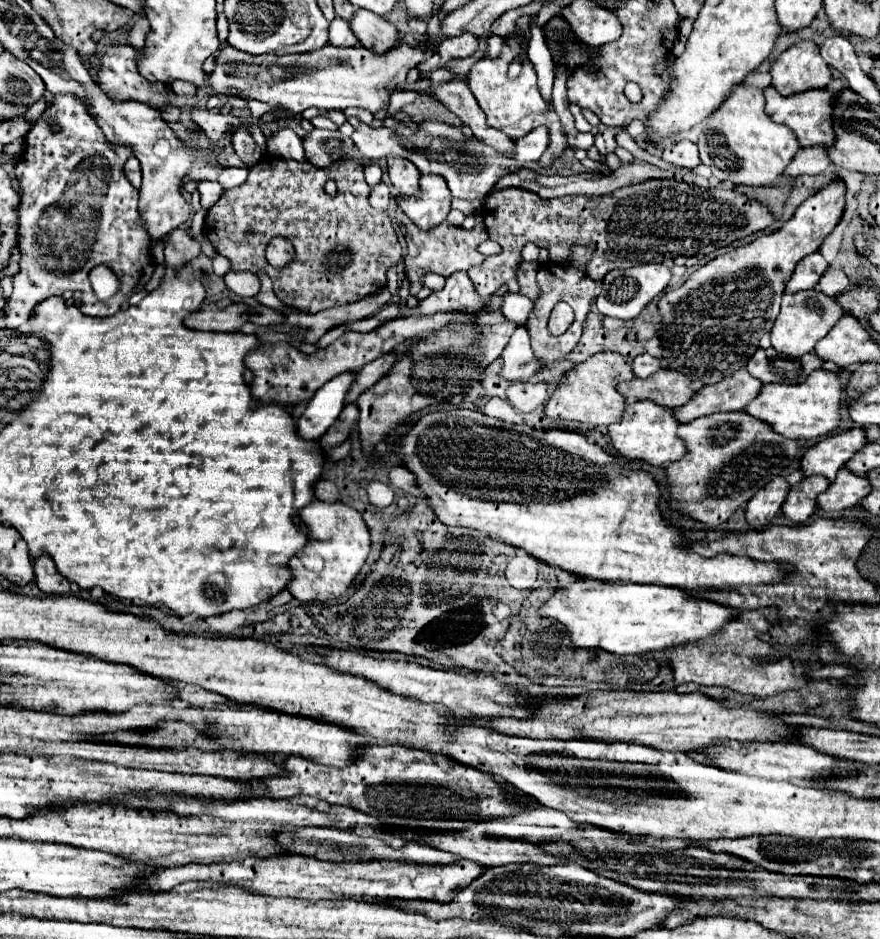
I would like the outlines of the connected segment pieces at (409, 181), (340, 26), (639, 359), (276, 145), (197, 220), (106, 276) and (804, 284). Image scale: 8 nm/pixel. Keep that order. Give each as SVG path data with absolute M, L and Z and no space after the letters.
M387 159L387 173L399 193L413 195L419 191L419 171L409 159Z
M335 17L331 21L331 25L329 25L329 43L335 45L335 47L355 47L359 41L353 35L349 23L339 19L339 17Z
M641 353L641 355L637 355L633 359L631 367L633 367L635 377L649 377L649 375L653 375L653 373L657 373L661 369L661 361L647 355L647 353Z
M285 127L285 129L275 129L275 131L271 133L271 137L267 139L265 147L267 147L267 155L271 155L271 157L305 161L301 137L299 137L293 129L289 129L289 127Z
M199 209L199 211L193 215L189 237L197 237L197 235L201 235L201 231L203 231L203 223L205 223L205 209Z
M105 265L95 267L89 273L89 281L91 281L93 291L95 291L95 295L99 299L109 299L109 297L113 297L119 291L119 279L117 279L117 275L109 267L105 267Z
M811 253L807 255L807 259L801 259L795 267L795 273L791 277L791 281L787 283L787 291L797 293L797 291L807 291L813 289L819 279L823 277L823 273L827 271L829 263L823 259L821 253Z

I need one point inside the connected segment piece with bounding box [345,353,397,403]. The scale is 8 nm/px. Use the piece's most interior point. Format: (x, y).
(369, 375)

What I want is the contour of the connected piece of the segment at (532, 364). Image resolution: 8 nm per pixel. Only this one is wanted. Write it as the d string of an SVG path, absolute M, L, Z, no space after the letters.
M523 327L513 333L501 359L501 377L507 381L527 381L535 371L539 371L539 361L531 351L529 335L523 331Z

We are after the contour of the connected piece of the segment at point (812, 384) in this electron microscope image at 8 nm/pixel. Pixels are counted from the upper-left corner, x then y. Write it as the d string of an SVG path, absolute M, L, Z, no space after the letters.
M817 369L807 377L805 383L799 385L781 385L781 383L763 385L759 395L743 411L771 425L775 433L787 439L809 441L829 435L839 425L839 399L841 399L839 375L825 369Z

